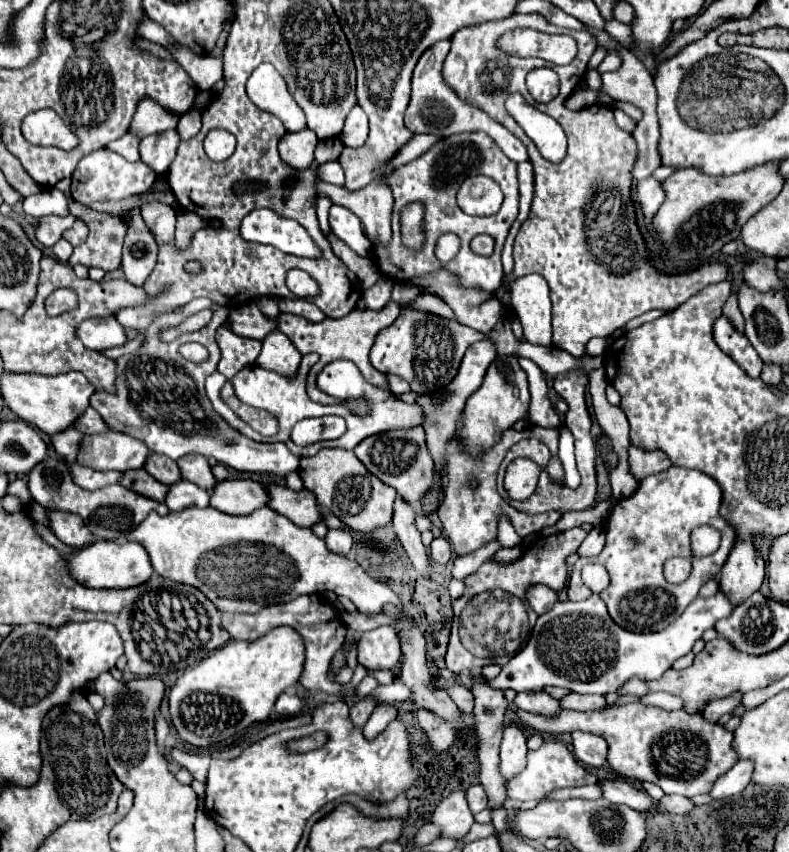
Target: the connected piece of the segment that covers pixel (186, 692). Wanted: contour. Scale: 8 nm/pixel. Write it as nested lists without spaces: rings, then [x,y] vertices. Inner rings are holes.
[[[275,627],[257,641],[229,641],[211,657],[188,667],[169,693],[169,711],[179,737],[195,747],[229,739],[251,723],[265,721],[277,697],[295,685],[305,665],[305,643],[293,627]]]

